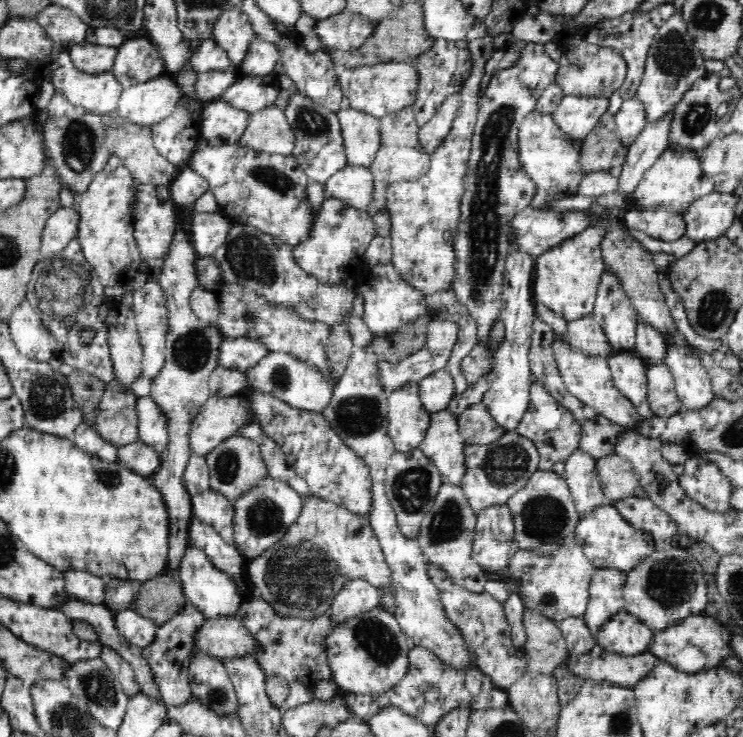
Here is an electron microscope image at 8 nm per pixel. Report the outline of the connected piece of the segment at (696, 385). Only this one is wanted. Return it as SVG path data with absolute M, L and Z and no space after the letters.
M684 347L668 348L667 365L675 380L675 390L686 412L702 412L716 402L716 396L706 369L696 357L698 350L688 351Z

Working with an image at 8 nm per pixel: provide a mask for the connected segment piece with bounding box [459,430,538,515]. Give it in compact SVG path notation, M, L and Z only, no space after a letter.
M513 430L506 432L502 436L499 445L503 448L491 451L487 456L468 456L470 448L467 443L462 448L464 455L464 476L460 480L459 486L466 495L466 500L474 514L478 514L490 504L504 504L518 489L524 488L530 476L536 473L536 464L538 464L538 451L528 439L524 439Z

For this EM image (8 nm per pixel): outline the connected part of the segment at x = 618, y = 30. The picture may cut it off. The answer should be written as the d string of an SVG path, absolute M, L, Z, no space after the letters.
M666 3L662 6L658 5L647 15L632 15L632 13L626 13L613 19L601 19L597 23L586 27L582 36L588 44L593 44L598 48L609 48L616 51L618 55L623 56L627 67L622 86L607 98L608 108L606 108L606 114L614 116L620 110L621 104L625 100L630 100L636 96L636 90L645 71L650 45L653 43L658 29L664 23L667 23L674 14L673 4Z

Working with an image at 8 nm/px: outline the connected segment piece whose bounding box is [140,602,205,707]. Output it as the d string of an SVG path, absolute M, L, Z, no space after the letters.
M188 602L183 611L157 627L150 644L140 647L140 657L144 657L144 661L148 663L150 683L156 687L158 695L170 707L181 707L193 701L194 693L191 689L191 676L189 675L190 636L204 621L204 615L196 611L196 608Z

